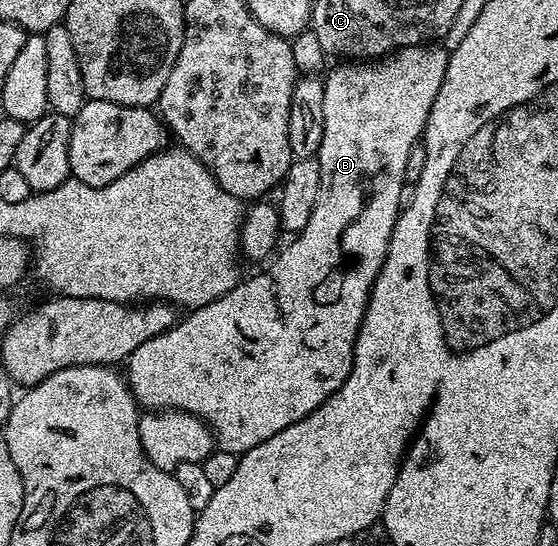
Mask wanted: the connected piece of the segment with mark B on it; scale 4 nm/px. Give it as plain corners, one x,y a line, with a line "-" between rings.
430,42
426,45
416,44
410,48
398,48
396,52
391,52
384,58
374,59
372,62
341,62
338,63
341,64
338,68
328,69
330,72
329,76
324,77
325,89
323,90
323,114
325,115
323,142
316,154
321,185
319,198
315,202
315,210
311,210
311,219
307,221
307,226
303,226
301,233
290,239
293,241
285,249
282,247
276,253
277,261
270,266
269,272
261,272
250,280
242,279
226,296
215,298
215,302
202,308
192,309
188,314
182,315
172,328
168,328
155,338
147,338
147,342
143,342
143,346
139,346
139,350
135,350
129,356
127,361
129,391
142,409
189,412
192,416
198,416
200,420
208,424
216,447
220,451
222,448
223,451
230,452
233,458
237,458
242,452
259,446
259,442
267,442
267,438
279,434
279,430
287,430
287,426
307,418
311,410
315,410
324,400
331,398
331,394
340,390
343,382
347,382
351,374
355,338
359,334
359,326
363,322
369,305
373,283
389,253
389,239
393,237
395,222
401,215
399,192
407,182
405,178
407,154
411,154
411,150
422,139
425,123
433,109
435,94
439,94
439,86
447,74
448,61
449,52
444,47

